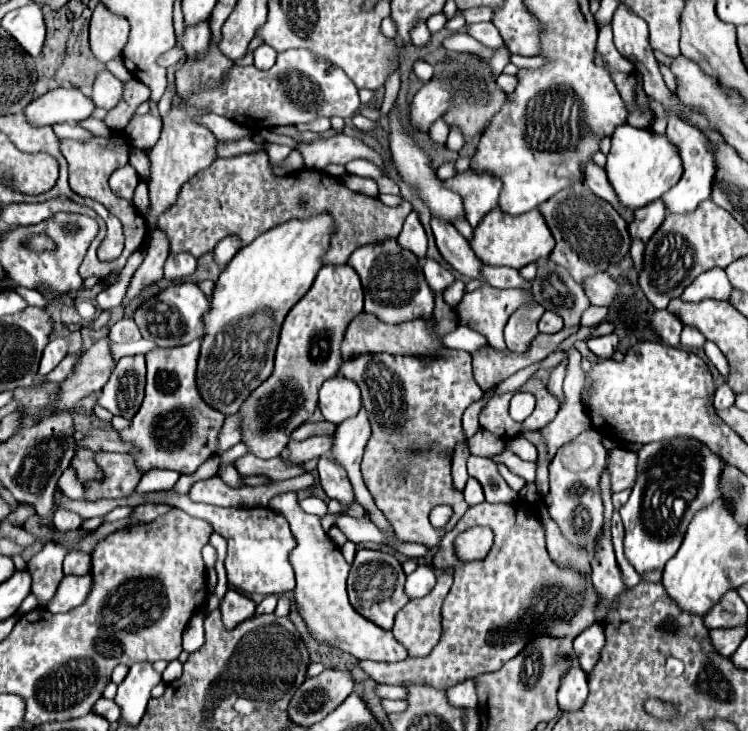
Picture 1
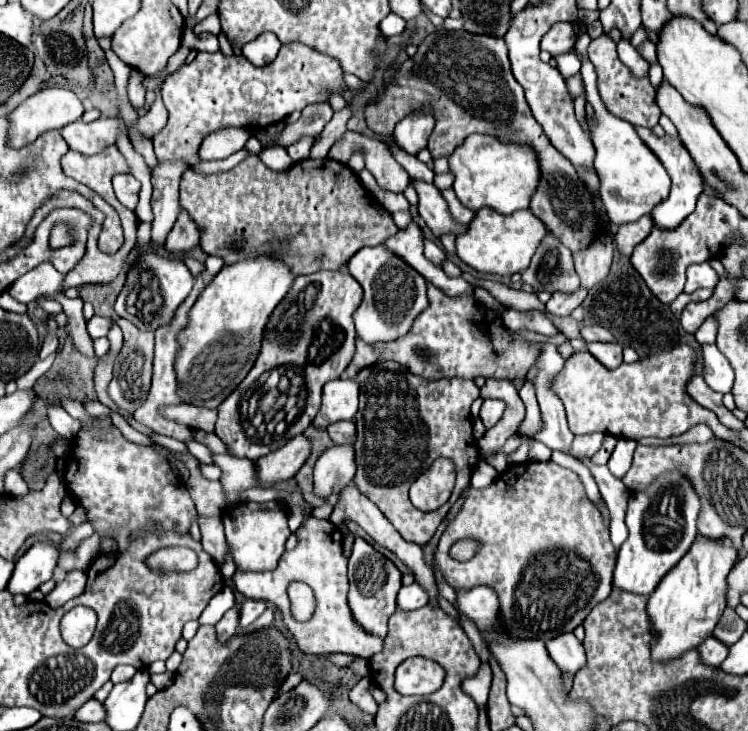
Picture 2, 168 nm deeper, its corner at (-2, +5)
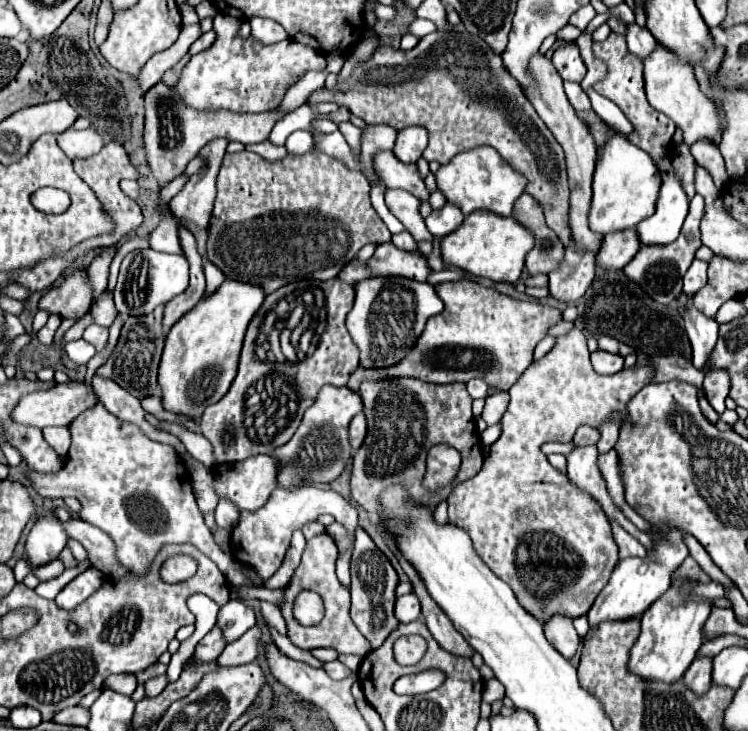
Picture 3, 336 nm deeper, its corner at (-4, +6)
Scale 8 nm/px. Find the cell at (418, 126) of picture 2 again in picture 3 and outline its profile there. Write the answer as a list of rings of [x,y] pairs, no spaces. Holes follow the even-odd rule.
[[[407,126],[397,132],[393,154],[405,164],[415,164],[423,154],[423,150],[427,148],[427,142],[429,142],[429,132],[423,126]]]

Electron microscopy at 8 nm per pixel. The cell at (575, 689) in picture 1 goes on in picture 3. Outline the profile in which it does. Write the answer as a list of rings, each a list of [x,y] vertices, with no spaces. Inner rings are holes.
[[[551,618],[543,628],[549,644],[553,644],[561,656],[571,660],[581,644],[581,638],[577,636],[573,622],[569,618]]]

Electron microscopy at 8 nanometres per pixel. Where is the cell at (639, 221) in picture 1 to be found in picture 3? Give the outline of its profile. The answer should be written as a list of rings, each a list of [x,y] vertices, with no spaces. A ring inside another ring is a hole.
[[[619,230],[617,234],[607,234],[603,238],[603,246],[597,254],[597,264],[603,268],[623,268],[637,252],[639,252],[639,236],[637,230]]]

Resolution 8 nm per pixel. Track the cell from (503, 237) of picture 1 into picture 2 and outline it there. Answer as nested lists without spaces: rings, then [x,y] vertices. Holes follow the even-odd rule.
[[[483,207],[475,213],[467,231],[457,237],[455,247],[457,247],[457,257],[469,267],[481,273],[511,277],[529,267],[535,247],[541,243],[543,237],[545,237],[545,227],[529,209],[511,215],[501,215],[489,207]]]

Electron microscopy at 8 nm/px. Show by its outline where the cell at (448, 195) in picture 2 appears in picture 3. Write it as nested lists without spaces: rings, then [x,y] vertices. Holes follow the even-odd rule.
[[[447,202],[441,210],[433,210],[429,214],[425,218],[425,224],[433,236],[447,236],[461,226],[463,218],[465,216],[461,214],[461,210],[453,202]]]

